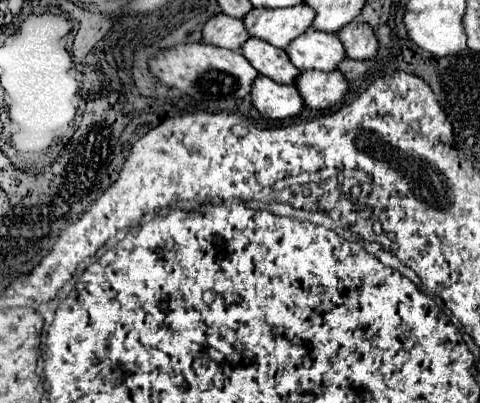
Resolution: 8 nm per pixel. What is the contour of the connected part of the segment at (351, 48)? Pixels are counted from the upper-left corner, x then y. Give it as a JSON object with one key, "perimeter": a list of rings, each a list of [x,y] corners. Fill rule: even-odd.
{"perimeter":[[[361,16],[351,24],[347,24],[343,30],[339,30],[337,36],[345,46],[347,58],[365,60],[365,58],[373,58],[379,50],[379,40],[375,36],[375,30],[367,22],[363,22]]]}

